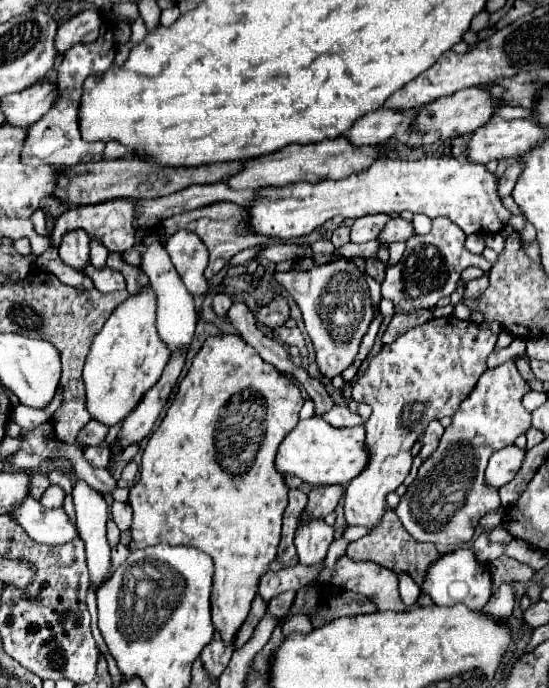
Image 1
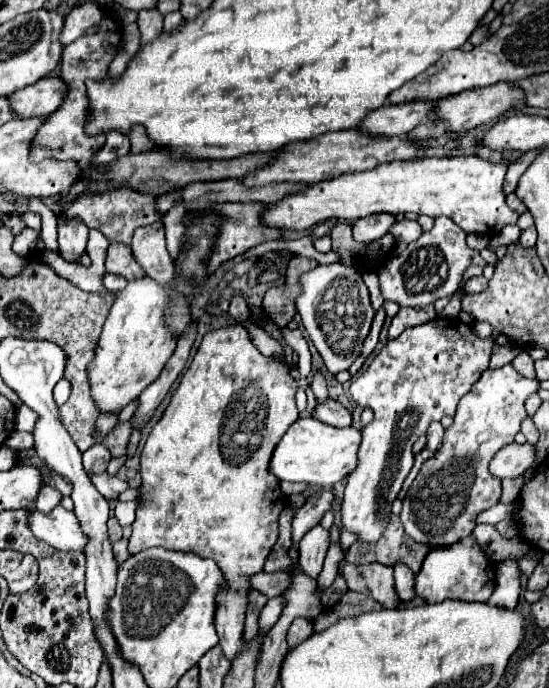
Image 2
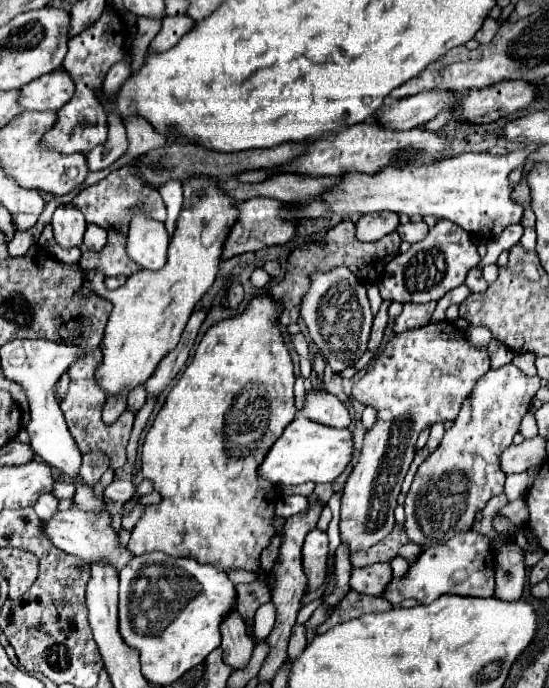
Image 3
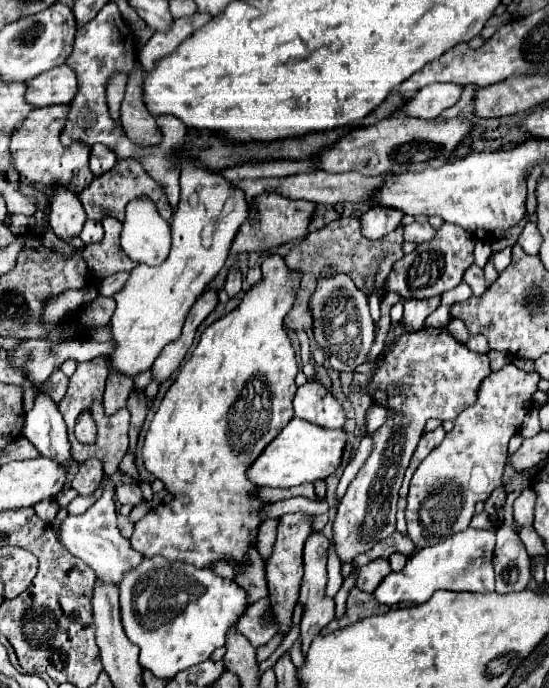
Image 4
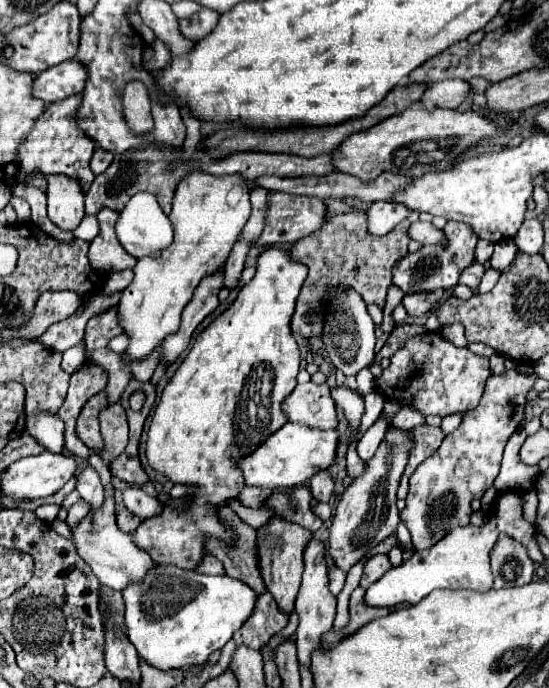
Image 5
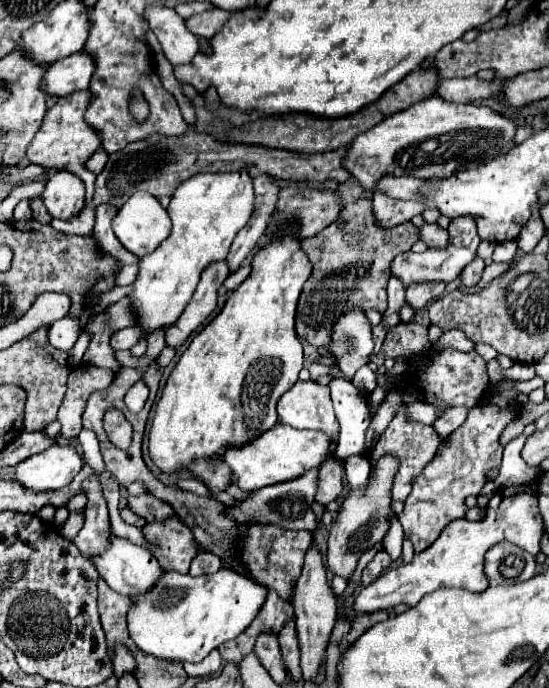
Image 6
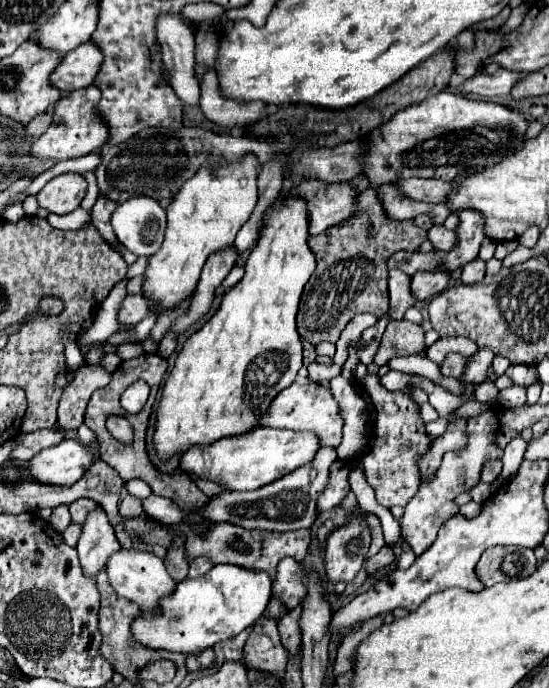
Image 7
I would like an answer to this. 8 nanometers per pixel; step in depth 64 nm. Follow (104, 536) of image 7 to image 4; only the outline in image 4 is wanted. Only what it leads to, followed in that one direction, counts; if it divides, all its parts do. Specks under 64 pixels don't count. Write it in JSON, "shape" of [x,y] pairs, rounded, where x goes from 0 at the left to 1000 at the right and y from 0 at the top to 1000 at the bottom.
{"shape":[[[175,666],[157,669],[153,674],[146,674],[146,680],[131,698],[131,709],[142,712],[146,721],[164,721],[182,706],[186,689],[189,689],[186,674]]]}

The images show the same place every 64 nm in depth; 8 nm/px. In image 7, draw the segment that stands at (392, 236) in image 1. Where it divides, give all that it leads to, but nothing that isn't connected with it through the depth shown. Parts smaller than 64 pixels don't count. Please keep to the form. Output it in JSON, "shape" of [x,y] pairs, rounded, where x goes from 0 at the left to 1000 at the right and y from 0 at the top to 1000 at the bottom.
{"shape":[[[791,326],[780,334],[780,349],[791,355],[794,363],[827,363],[827,358],[834,358],[834,343],[801,326]]]}

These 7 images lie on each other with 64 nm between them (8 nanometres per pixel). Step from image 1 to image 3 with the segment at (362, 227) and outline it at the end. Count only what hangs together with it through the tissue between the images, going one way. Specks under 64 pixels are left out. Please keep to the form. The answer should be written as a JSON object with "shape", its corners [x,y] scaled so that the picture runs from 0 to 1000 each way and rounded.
{"shape":[[[689,308],[689,311],[663,311],[648,320],[648,343],[663,352],[692,349],[696,343],[718,337],[725,331],[725,311],[718,308]]]}

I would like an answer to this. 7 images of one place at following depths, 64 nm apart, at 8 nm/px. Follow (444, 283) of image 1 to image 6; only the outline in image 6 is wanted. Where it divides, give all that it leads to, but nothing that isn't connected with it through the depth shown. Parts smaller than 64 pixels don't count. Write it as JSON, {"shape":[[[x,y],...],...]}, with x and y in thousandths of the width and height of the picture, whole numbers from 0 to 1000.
{"shape":[[[827,317],[816,337],[820,337],[820,355],[809,363],[780,360],[772,369],[754,369],[754,366],[725,369],[714,381],[714,398],[729,401],[740,416],[750,410],[801,410],[801,407],[823,410],[842,395],[842,390],[867,375],[874,346],[867,337],[863,317]]]}

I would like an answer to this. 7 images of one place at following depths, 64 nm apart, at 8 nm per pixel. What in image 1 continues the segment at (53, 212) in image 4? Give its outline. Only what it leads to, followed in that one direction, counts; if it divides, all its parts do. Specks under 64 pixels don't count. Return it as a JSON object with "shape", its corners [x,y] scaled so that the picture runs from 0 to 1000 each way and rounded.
{"shape":[[[131,334],[128,340],[120,340],[120,346],[113,346],[106,366],[124,387],[153,392],[164,375],[164,343],[157,340],[157,334]]]}

